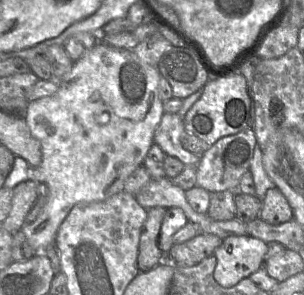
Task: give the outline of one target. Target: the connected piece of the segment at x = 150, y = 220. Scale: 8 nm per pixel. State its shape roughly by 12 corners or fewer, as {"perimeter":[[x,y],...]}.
{"perimeter":[[147,210],[138,247],[140,273],[161,262],[159,234],[166,210]]}

